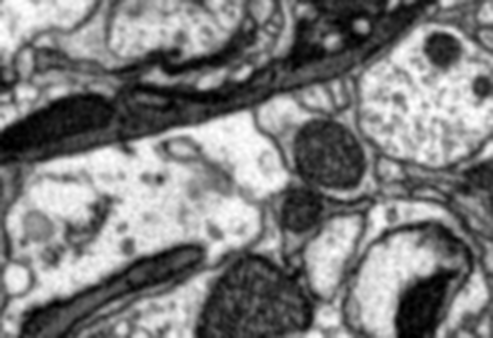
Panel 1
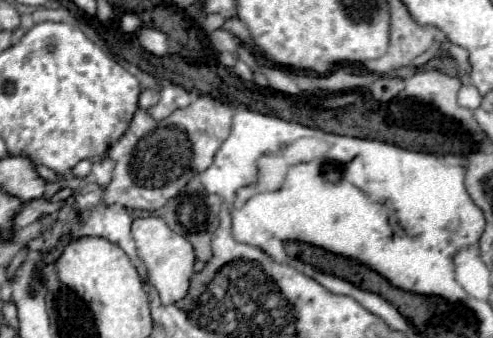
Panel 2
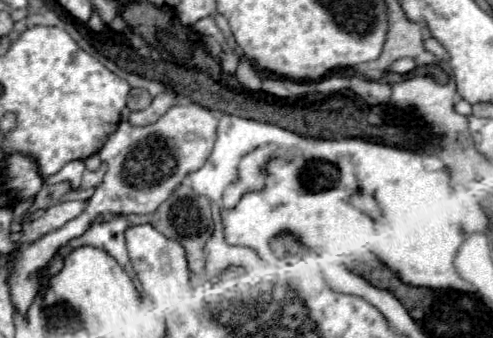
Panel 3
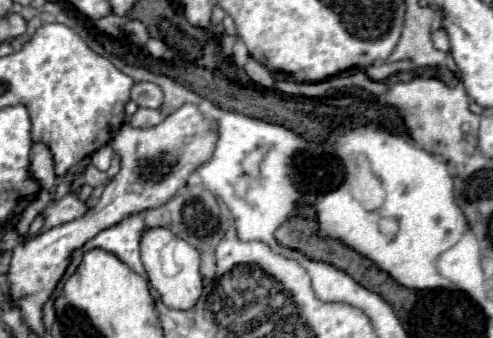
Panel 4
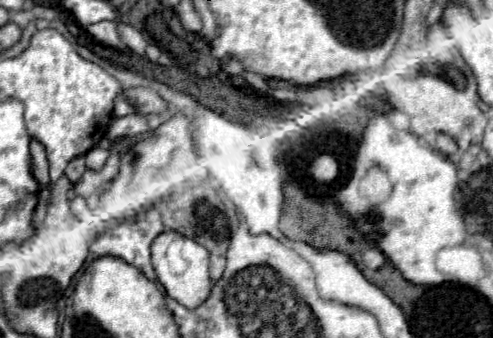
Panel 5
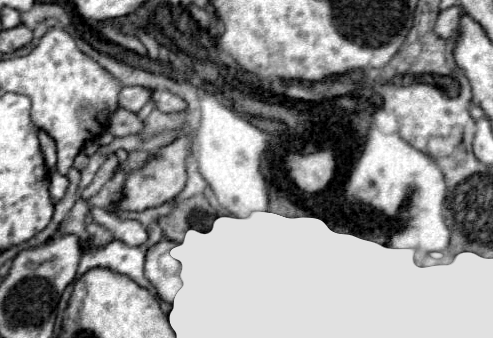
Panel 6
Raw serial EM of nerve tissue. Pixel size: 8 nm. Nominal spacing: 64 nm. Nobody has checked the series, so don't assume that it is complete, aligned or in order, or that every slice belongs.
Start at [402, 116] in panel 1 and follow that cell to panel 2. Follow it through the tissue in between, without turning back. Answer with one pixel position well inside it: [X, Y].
[54, 96]

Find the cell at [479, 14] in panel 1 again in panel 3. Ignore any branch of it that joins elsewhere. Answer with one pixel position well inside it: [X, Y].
[0, 25]

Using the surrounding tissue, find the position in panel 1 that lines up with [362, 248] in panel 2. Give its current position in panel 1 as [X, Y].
[130, 248]

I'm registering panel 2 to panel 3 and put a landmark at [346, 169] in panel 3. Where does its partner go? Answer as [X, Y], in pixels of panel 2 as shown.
[355, 166]

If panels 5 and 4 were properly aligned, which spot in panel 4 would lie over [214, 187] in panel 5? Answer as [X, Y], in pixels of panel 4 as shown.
[207, 192]

